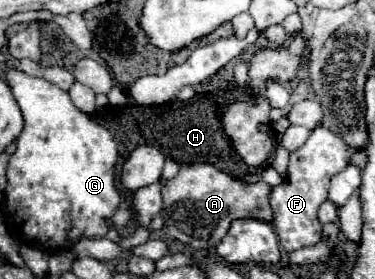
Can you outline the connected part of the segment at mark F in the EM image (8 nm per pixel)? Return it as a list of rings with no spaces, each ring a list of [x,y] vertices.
[[[317,126],[309,140],[295,152],[291,152],[289,160],[289,172],[283,186],[275,186],[271,192],[271,208],[275,214],[275,232],[279,236],[281,246],[292,252],[303,247],[313,246],[321,240],[321,222],[317,220],[319,206],[327,200],[329,182],[335,174],[343,172],[351,162],[349,146],[333,134],[331,130],[325,130],[323,126]]]

